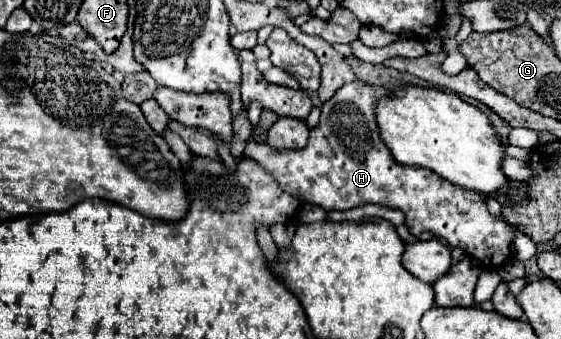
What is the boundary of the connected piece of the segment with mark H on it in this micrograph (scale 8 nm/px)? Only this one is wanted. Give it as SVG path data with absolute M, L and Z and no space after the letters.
M363 82L345 84L323 104L321 122L311 130L309 142L303 150L285 150L279 154L273 152L269 144L249 138L245 154L269 170L281 188L301 202L317 204L327 212L343 212L363 204L401 210L405 214L405 226L413 236L429 230L451 246L473 256L473 260L483 268L501 268L511 258L511 226L493 218L479 194L469 194L469 190L445 182L437 178L437 174L429 174L428 169L395 162L389 148L379 138L373 114L373 106L385 92L383 86Z

